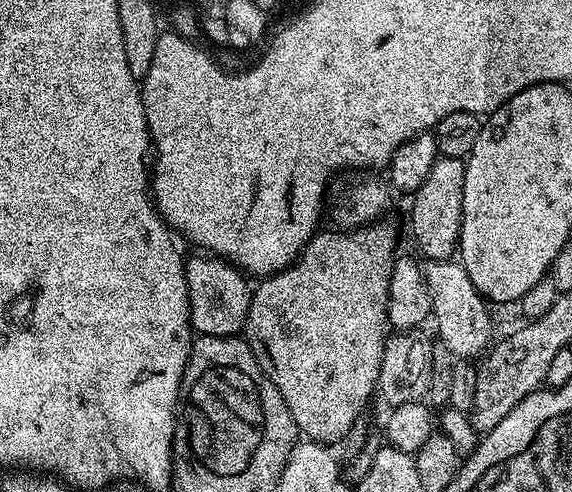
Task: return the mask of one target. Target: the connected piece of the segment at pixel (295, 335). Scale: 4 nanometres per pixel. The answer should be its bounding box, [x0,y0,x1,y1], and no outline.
[245,220,399,444]

